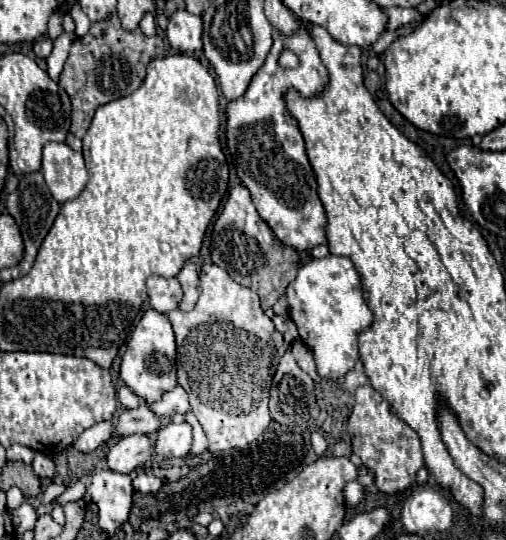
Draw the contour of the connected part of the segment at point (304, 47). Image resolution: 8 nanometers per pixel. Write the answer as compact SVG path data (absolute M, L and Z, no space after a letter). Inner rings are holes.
M305 28L297 30L293 36L283 36L279 32L273 32L273 36L273 48L265 66L253 76L247 92L227 106L227 148L237 176L249 188L261 218L271 226L283 244L303 252L313 250L319 244L327 244L327 218L317 196L317 182L305 154L303 136L295 118L287 112L283 96L287 88L297 88L307 98L317 94L327 84L327 70ZM283 50L299 54L297 68L287 70L279 66L277 60Z

